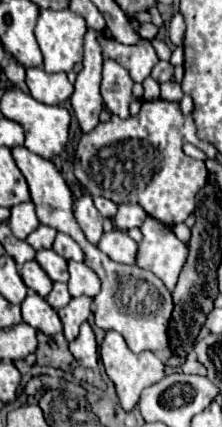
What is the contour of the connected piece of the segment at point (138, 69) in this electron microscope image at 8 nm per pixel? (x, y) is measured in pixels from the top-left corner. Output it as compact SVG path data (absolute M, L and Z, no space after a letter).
M102 33L100 35L100 47L102 47L104 61L114 59L120 63L130 71L130 77L136 83L142 83L150 75L152 67L158 63L158 55L156 55L156 51L148 39L140 39L140 43L128 47L124 43L116 43L116 39Z

